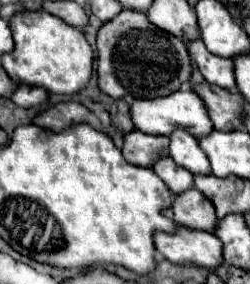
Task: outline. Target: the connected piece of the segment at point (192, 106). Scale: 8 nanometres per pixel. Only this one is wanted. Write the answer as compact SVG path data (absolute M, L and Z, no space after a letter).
M181 89L167 97L135 99L129 105L129 115L137 129L141 129L143 133L151 133L151 135L169 135L169 131L173 131L173 127L185 127L193 137L201 137L201 135L207 135L207 131L213 131L213 125L205 111L205 105L191 89L185 89L185 91Z

